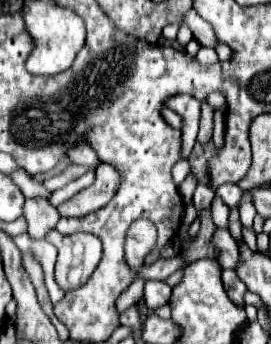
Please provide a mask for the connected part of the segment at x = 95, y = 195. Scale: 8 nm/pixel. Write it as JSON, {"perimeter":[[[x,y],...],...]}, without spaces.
{"perimeter":[[[101,163],[98,168],[86,168],[86,172],[96,169],[96,182],[88,188],[84,188],[82,192],[78,192],[76,196],[72,196],[70,200],[62,202],[58,206],[60,216],[88,216],[96,210],[100,210],[102,206],[106,206],[110,202],[110,198],[116,194],[118,186],[120,186],[120,172],[114,172],[114,166]]]}

